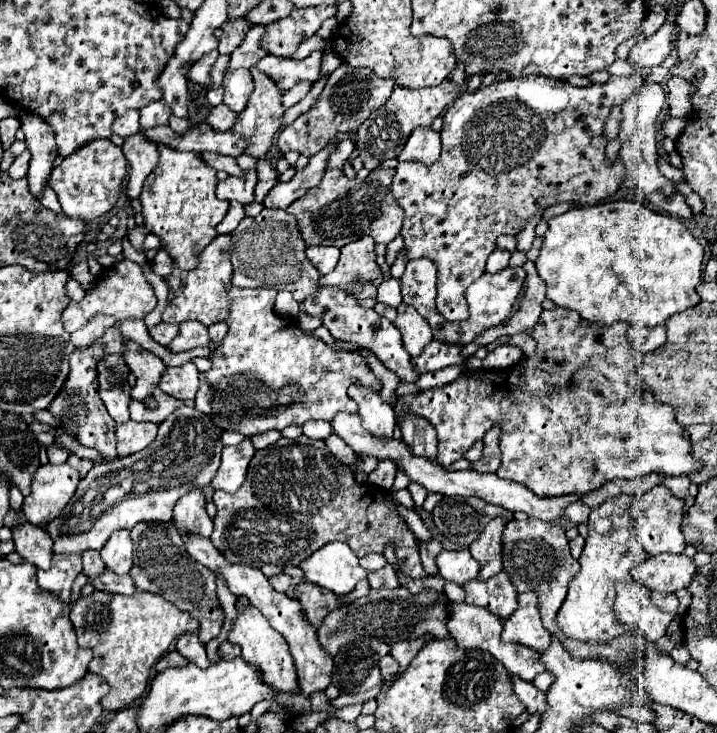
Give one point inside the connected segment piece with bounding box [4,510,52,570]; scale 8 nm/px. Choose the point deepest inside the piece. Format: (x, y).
(32, 543)

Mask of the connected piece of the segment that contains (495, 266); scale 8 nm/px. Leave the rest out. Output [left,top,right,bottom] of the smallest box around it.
[486,248,510,272]

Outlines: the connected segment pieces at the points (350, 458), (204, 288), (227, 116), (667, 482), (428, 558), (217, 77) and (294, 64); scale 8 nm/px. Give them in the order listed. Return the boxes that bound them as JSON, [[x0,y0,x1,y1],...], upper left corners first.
[[326,434,356,466],[162,234,232,326],[204,104,236,132],[662,476,690,498],[418,540,442,574],[204,54,230,90],[256,52,322,92]]

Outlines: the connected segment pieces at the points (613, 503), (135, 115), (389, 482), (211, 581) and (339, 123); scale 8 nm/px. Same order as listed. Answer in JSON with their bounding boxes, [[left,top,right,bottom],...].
[[556,496,646,642],[112,110,140,138],[367,460,397,491],[130,520,224,644],[276,64,392,158]]

